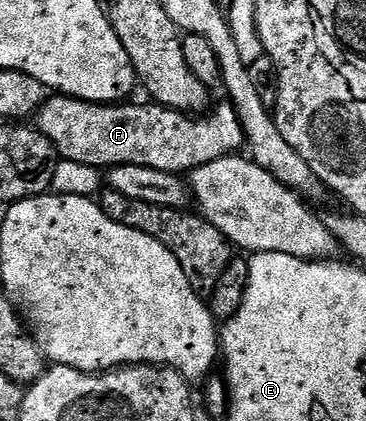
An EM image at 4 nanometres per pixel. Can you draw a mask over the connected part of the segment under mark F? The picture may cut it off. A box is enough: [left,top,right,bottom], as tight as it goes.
[34,93,245,175]

